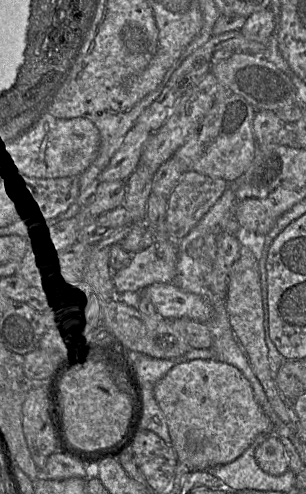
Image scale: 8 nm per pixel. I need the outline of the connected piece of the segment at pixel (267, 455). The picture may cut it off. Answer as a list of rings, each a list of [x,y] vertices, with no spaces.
[[[276,434],[267,436],[255,449],[254,457],[260,469],[269,475],[279,476],[288,470],[284,447]]]

